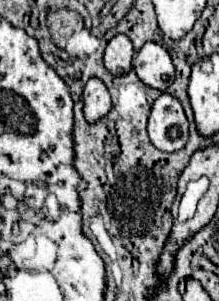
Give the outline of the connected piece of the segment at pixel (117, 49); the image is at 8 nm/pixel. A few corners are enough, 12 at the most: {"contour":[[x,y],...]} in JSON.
{"contour":[[115,35],[105,47],[111,75],[131,69],[133,45],[127,35]]}

